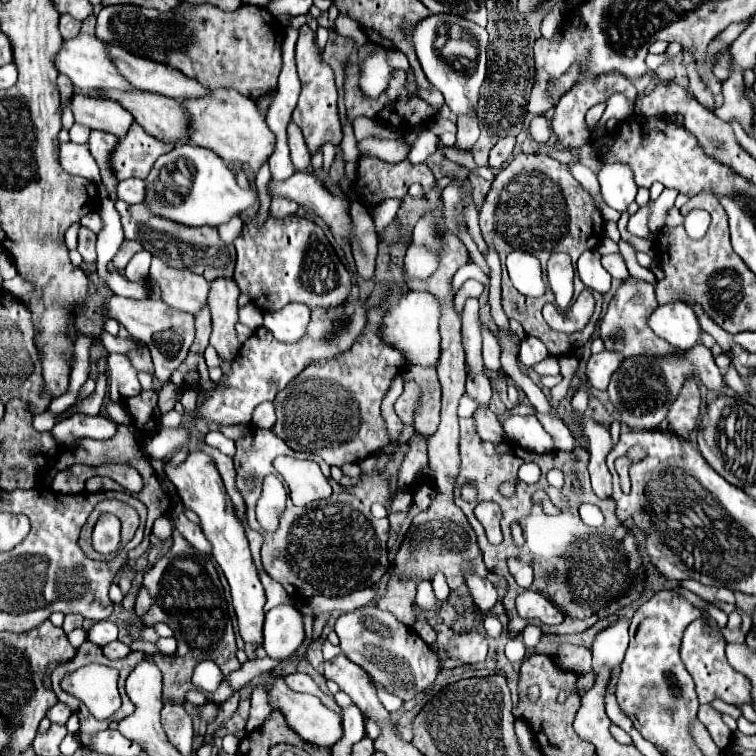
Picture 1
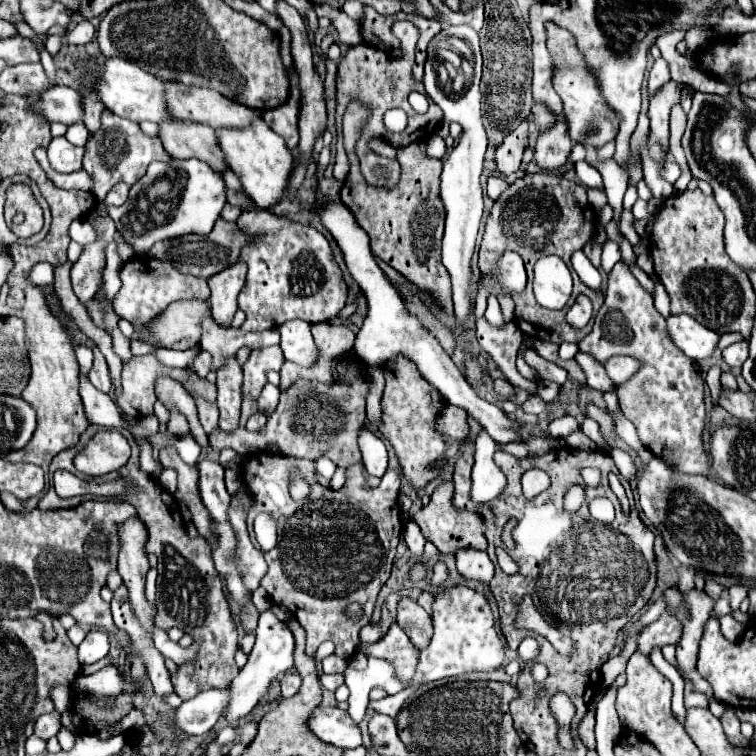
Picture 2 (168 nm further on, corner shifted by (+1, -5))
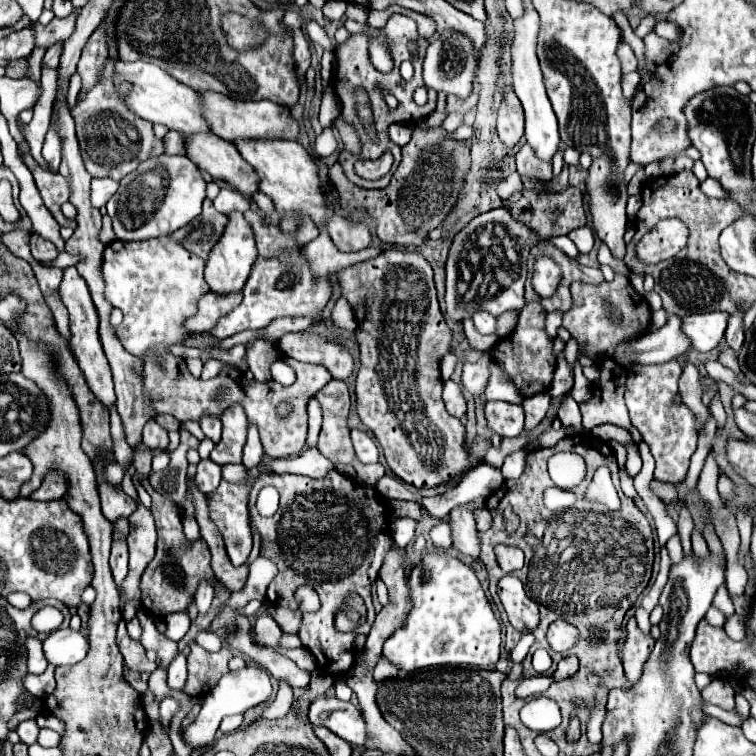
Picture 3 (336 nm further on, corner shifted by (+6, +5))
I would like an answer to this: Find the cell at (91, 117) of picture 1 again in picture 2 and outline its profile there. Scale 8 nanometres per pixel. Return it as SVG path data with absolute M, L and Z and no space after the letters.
M54 85L48 91L44 91L32 109L50 122L72 125L74 121L82 119L78 91L64 85Z

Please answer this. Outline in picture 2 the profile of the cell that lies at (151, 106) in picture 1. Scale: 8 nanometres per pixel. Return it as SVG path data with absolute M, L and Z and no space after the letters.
M170 121L160 125L160 139L164 149L174 159L196 157L208 163L216 173L224 173L228 165L224 163L224 153L220 151L216 131L208 125L192 121Z

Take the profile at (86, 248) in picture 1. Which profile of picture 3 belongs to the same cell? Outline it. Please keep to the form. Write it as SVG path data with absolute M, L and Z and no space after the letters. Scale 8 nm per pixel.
M67 267L63 269L63 281L59 287L59 295L63 305L69 311L69 321L71 321L71 345L75 349L77 355L77 363L81 367L81 371L85 373L85 379L91 387L91 391L99 397L99 401L103 401L105 407L109 407L115 401L115 391L113 391L113 379L111 379L111 367L107 365L107 357L103 353L101 341L99 341L99 317L95 313L95 305L91 301L91 295L87 293L87 283L83 281L83 277L77 273L75 267Z

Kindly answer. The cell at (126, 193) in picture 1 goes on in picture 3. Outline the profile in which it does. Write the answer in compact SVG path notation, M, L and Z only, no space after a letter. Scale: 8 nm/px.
M93 179L91 181L91 205L101 209L107 205L107 201L113 197L113 193L117 191L117 181L107 179Z

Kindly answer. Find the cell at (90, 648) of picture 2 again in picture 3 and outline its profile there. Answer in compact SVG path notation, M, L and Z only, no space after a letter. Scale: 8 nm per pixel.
M57 629L49 633L49 637L45 639L43 651L45 651L45 659L55 667L75 665L87 655L89 639L81 631Z

